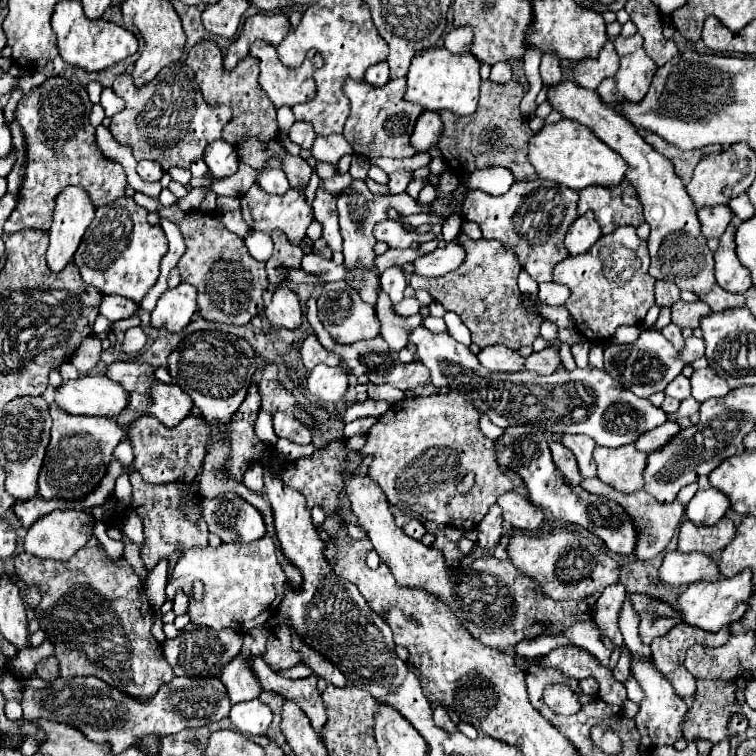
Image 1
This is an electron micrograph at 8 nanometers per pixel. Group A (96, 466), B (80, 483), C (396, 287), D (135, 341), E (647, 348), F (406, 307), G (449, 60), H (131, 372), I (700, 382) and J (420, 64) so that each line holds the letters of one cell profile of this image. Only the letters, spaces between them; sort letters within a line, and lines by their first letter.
A B
C
D
E
F
G J
H
I

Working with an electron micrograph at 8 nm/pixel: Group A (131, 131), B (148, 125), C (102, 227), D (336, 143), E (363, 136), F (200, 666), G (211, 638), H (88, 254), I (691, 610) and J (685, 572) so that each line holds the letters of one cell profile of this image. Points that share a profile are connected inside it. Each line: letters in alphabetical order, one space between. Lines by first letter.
A B
C H
D
E
F G
I
J

